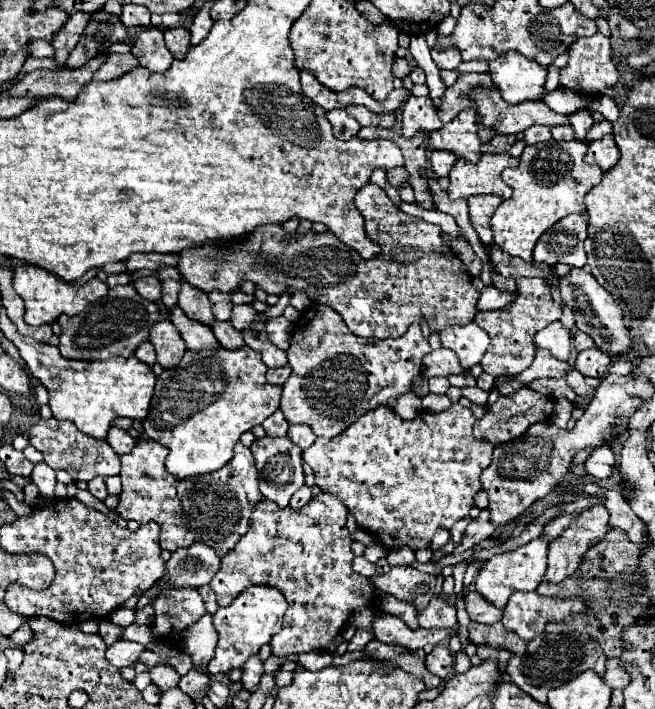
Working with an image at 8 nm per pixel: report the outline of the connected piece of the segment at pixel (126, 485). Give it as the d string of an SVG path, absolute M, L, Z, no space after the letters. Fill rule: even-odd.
M139 438L135 448L121 456L119 478L123 482L123 490L117 504L119 516L139 524L157 522L161 528L159 542L163 550L175 552L177 548L189 548L195 542L201 542L213 548L219 558L223 558L247 532L251 512L263 498L257 488L257 470L251 450L243 444L237 444L233 452L233 460L229 460L225 468L205 476L191 476L181 480L169 474L165 468L165 446L157 440Z

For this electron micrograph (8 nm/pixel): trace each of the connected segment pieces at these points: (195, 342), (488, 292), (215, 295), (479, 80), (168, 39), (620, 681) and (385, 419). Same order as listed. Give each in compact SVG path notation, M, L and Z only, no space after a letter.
M171 308L169 310L169 318L175 324L175 328L179 330L181 338L185 340L189 350L201 350L201 348L219 348L219 344L215 342L213 332L209 332L209 326L189 320L185 316L185 312L181 312L181 308Z
M473 278L473 286L481 292L479 302L477 302L479 312L505 308L507 304L511 304L515 300L515 292L503 292L503 290L497 290L495 286L485 286L479 278Z
M209 292L209 302L211 302L211 312L215 316L215 320L229 320L231 316L231 294L223 294L223 292Z
M461 74L457 84L449 86L443 96L443 106L439 110L439 118L447 124L451 122L461 110L465 108L475 108L475 104L467 98L471 88L489 88L489 74Z
M175 26L175 28L167 28L165 30L165 46L169 48L169 52L175 58L183 58L189 50L189 30L185 30L183 26Z
M609 658L607 660L607 672L605 672L603 680L605 680L607 686L623 690L631 682L631 676L625 672L625 668L621 668L621 660L619 658Z
M451 404L447 410L439 412L439 414L431 414L431 412L419 412L417 418L413 420L403 420L401 416L397 416L391 408L375 408L373 412L367 412L365 416L361 416L359 420L355 420L351 426L347 426L339 436L335 438L317 438L315 444L311 448L307 448L303 452L303 460L313 468L313 474L315 474L315 484L321 488L321 492L327 492L327 494L333 494L337 496L345 506L347 510L355 516L357 520L357 526L375 534L379 538L379 542L389 548L389 550L397 550L397 548L411 548L411 550L419 550L419 548L429 548L429 542L433 538L433 534L437 532L437 528L445 528L449 530L457 520L469 516L469 510L475 506L475 494L481 490L481 472L489 466L489 460L491 460L491 454L493 454L493 448L495 444L487 442L487 440L477 440L471 432L471 426L475 424L475 416L469 408L461 406L461 404Z

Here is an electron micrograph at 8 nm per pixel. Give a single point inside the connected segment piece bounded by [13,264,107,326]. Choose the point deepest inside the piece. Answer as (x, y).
(45, 297)

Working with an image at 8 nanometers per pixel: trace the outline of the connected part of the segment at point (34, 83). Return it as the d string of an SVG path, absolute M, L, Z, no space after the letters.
M95 56L85 66L77 70L35 70L25 74L23 82L13 84L7 92L11 96L59 96L63 100L75 100L77 94L83 90L85 84L93 80L93 74L99 70L99 66L107 60L107 56Z

